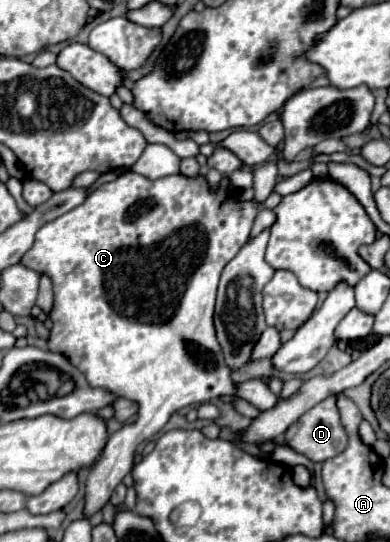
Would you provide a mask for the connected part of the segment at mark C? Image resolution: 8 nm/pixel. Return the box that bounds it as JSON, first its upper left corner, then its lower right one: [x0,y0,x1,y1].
[20,173,280,517]

